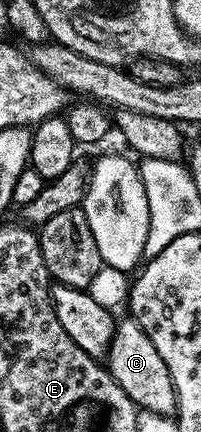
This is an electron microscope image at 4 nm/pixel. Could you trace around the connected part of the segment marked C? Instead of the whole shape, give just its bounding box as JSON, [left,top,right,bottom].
[107,316,177,416]

